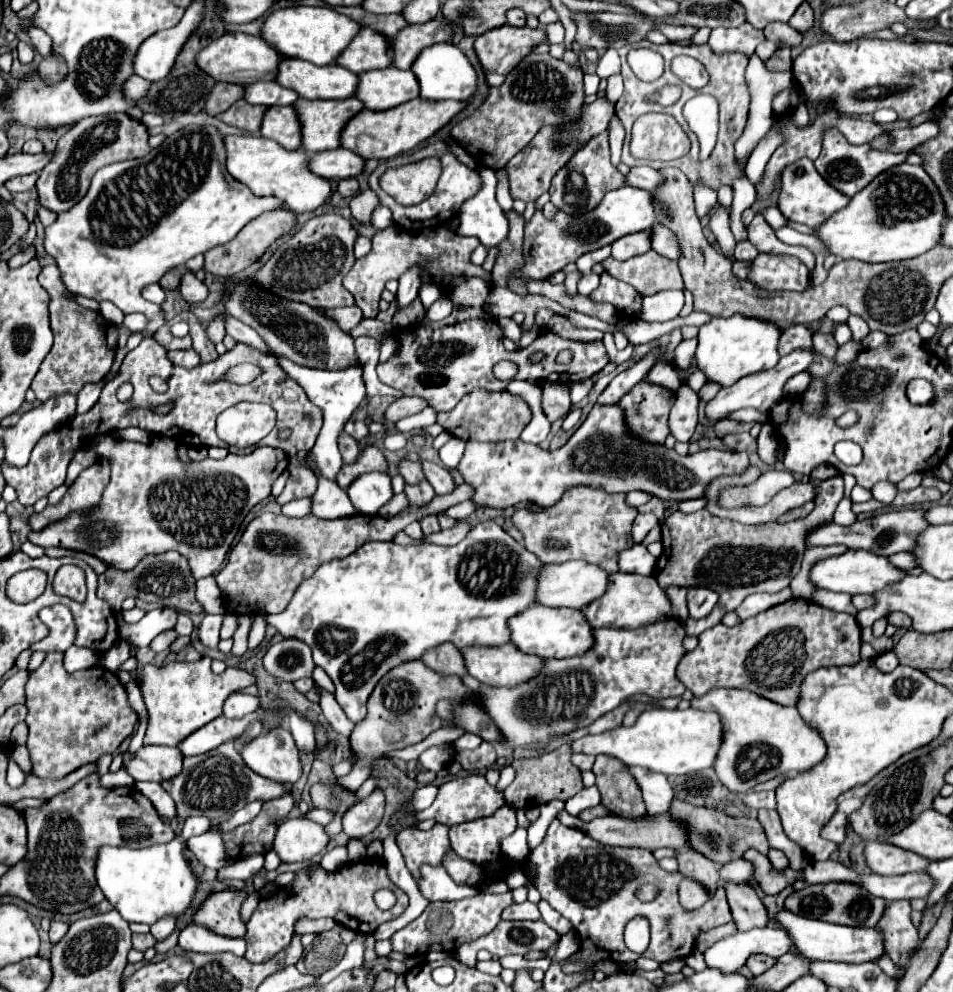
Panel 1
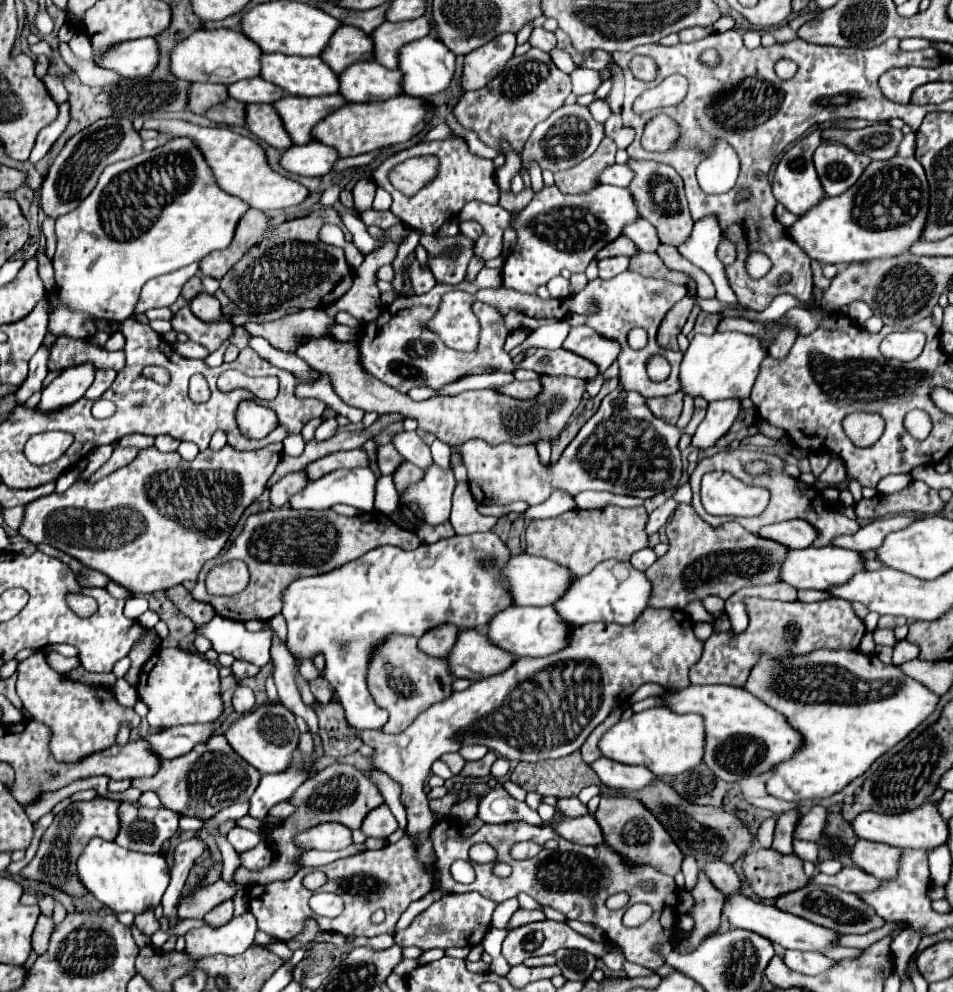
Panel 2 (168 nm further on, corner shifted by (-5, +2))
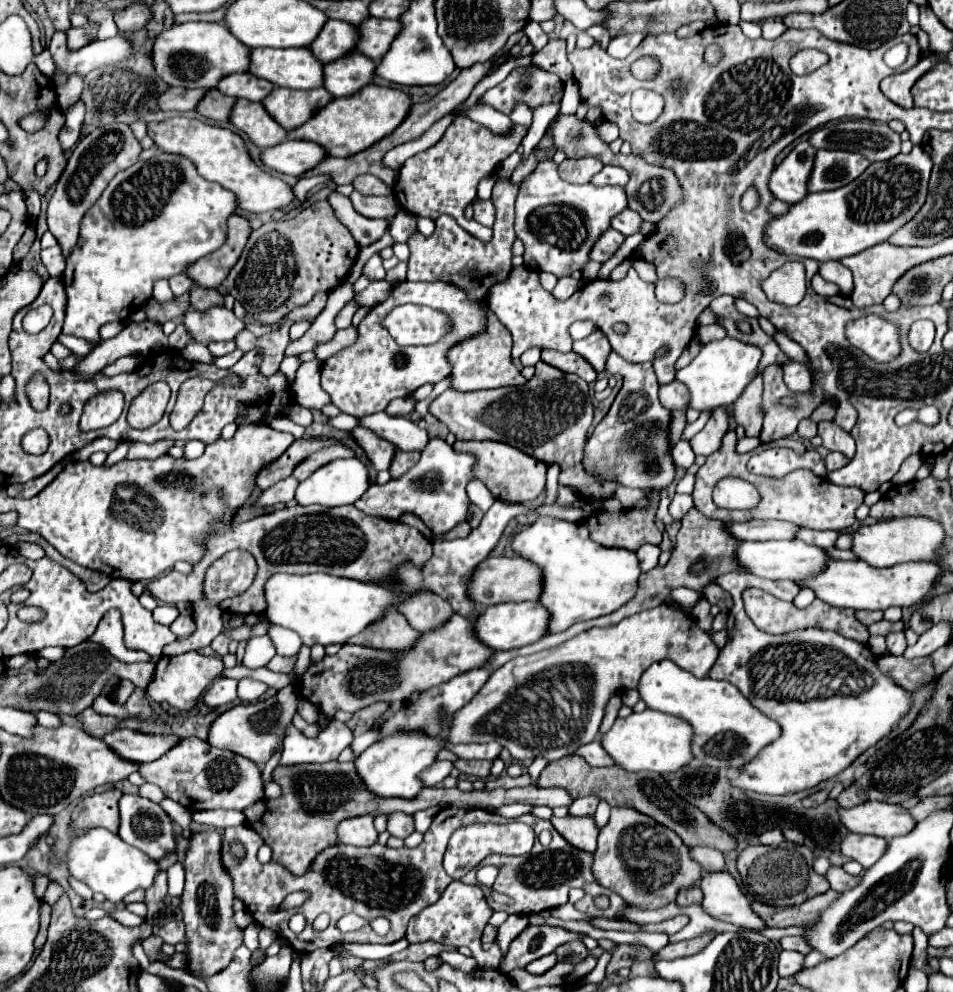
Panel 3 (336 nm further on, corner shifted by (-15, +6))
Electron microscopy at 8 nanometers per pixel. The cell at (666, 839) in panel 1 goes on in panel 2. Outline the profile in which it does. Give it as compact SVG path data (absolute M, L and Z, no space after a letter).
M582 815L574 819L562 817L562 821L552 827L562 837L576 841L580 845L600 845L602 843L602 829L598 829L598 821L594 815Z

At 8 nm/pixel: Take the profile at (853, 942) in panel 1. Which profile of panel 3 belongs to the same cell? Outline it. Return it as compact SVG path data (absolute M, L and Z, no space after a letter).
M728 871L704 873L700 879L700 889L704 895L702 909L714 919L742 927L764 927L762 919L752 913L750 901Z

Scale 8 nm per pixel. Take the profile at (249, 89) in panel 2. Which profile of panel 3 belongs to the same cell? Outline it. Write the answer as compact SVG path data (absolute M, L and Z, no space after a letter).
M232 73L228 77L222 77L216 85L216 89L224 95L236 97L236 99L248 99L248 101L262 101L274 85L270 81L258 79L250 73Z

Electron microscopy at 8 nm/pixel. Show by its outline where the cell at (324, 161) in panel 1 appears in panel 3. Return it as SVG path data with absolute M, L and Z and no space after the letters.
M284 141L270 149L262 149L260 153L260 161L266 167L294 177L300 177L304 171L318 165L324 157L326 151L320 145L308 141Z

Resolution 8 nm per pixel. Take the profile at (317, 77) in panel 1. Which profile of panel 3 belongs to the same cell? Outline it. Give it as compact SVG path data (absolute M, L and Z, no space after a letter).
M306 47L302 49L252 49L248 73L274 83L276 87L288 87L288 89L316 89L316 87L322 87L324 83L322 63L316 57L312 57L310 49Z

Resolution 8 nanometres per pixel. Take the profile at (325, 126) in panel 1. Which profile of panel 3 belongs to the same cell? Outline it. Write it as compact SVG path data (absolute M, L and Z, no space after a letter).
M276 87L262 101L262 105L272 119L276 119L286 131L292 131L300 127L304 121L308 121L316 109L328 105L330 101L332 95L324 87L312 91L294 91Z

